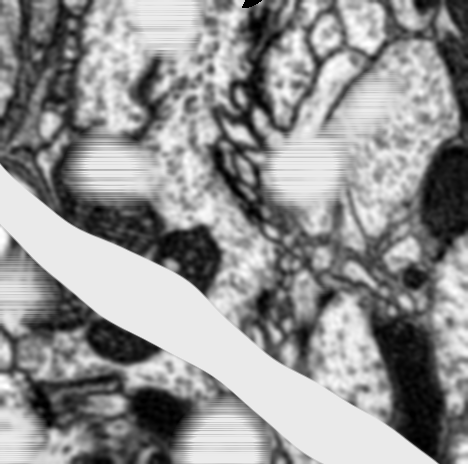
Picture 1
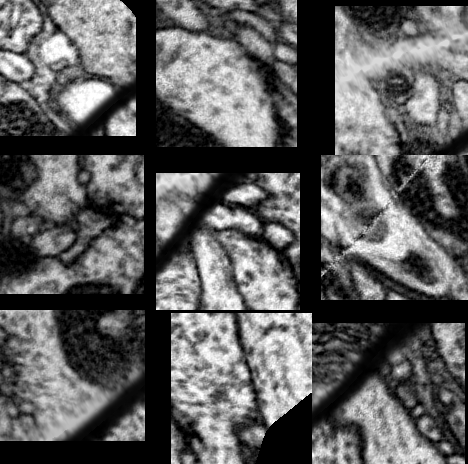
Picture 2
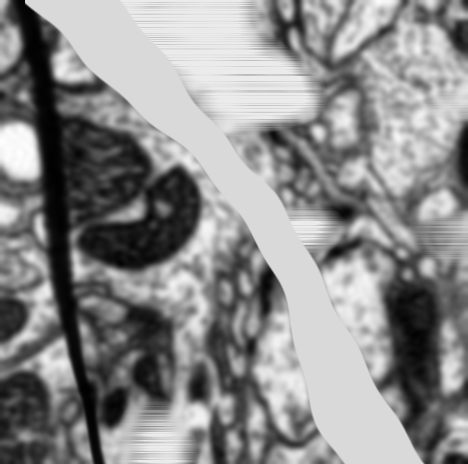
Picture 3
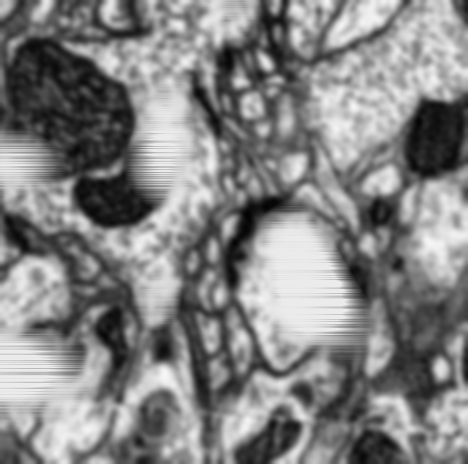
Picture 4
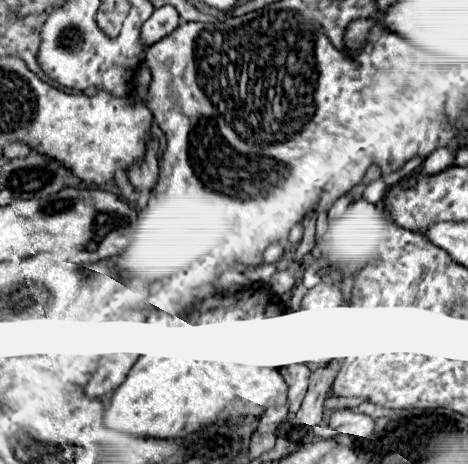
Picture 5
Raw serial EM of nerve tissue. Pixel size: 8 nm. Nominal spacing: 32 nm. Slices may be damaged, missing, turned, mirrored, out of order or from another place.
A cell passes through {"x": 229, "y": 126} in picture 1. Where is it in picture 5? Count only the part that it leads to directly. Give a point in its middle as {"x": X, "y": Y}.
{"x": 373, "y": 193}

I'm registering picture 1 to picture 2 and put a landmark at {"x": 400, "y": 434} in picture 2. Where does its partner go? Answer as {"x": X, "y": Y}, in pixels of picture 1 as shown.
{"x": 101, "y": 59}

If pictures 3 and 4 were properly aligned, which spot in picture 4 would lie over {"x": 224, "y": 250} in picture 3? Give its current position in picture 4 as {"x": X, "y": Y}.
{"x": 193, "y": 217}

